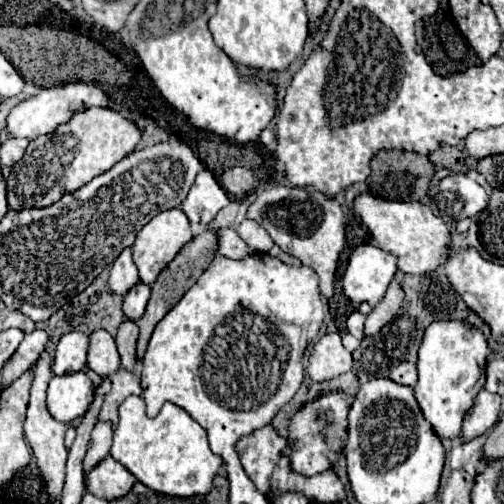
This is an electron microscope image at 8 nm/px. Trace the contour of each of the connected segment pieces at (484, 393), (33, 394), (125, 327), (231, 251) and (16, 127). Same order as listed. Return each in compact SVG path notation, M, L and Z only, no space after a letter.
M482 388L474 400L472 410L464 418L462 438L472 440L476 436L486 434L496 424L498 412L500 412L500 396Z
M46 352L40 354L40 358L34 364L34 370L36 370L36 376L34 376L34 382L32 382L32 388L30 388L30 404L28 404L28 416L26 416L26 422L24 422L24 436L26 436L28 444L32 446L32 452L34 452L34 458L36 458L44 488L48 492L48 502L54 502L54 500L60 498L62 484L64 484L66 454L68 454L68 450L64 446L66 424L54 420L50 416L50 412L46 410L46 388L48 388L50 378L54 376L52 368L50 368L50 356Z
M130 320L122 322L118 328L118 336L116 336L116 346L118 346L118 354L120 354L120 366L128 372L134 372L136 368L136 340L138 340L138 326Z
M220 228L218 230L218 242L220 242L218 254L226 256L226 258L242 260L242 258L248 258L250 254L254 254L250 250L250 246L246 246L246 242L242 242L242 238L232 228Z
M70 82L62 86L42 88L42 92L26 102L20 102L10 114L8 114L8 132L16 138L28 138L34 140L44 134L52 134L58 126L66 124L76 112L82 112L90 106L102 106L102 108L114 108L110 104L110 98L104 94L104 90L94 82Z

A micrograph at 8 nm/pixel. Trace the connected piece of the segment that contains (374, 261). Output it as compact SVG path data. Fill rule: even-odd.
M362 244L362 246L356 246L350 254L350 262L348 262L348 268L344 272L344 278L342 278L342 286L344 286L344 294L354 302L354 304L370 304L370 306L376 306L386 290L388 290L388 284L392 282L396 274L396 258L376 246L370 246L370 244Z

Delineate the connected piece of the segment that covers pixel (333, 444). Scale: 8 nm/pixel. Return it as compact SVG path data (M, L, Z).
M324 390L316 398L302 404L292 416L288 426L288 440L282 456L290 460L294 472L302 476L322 474L344 456L344 436L348 432L348 412L350 412L350 396L346 390Z

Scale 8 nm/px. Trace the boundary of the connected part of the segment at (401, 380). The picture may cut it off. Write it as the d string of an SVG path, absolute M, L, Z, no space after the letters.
M402 362L396 368L392 368L390 372L390 380L394 380L396 384L404 384L404 386L414 386L418 380L418 372L416 372L416 364L412 362Z

